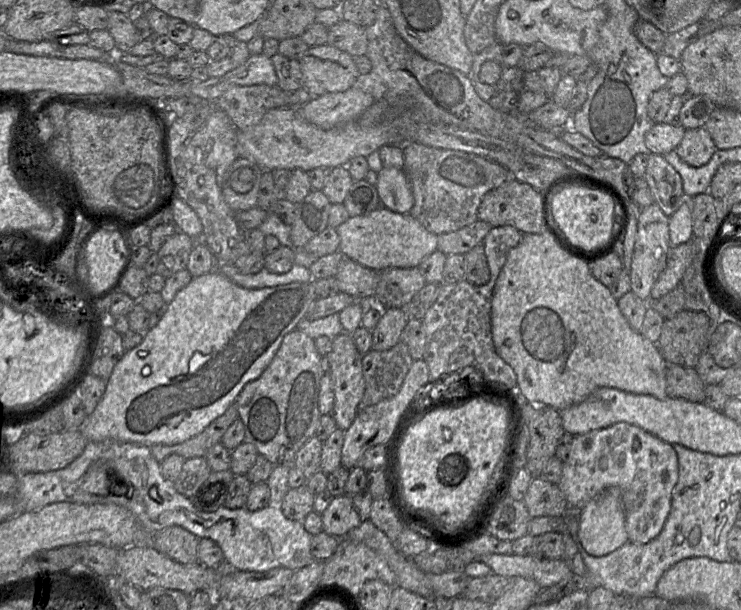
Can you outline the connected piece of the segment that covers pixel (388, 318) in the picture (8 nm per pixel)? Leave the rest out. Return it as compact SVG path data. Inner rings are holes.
M402 308L383 309L383 314L372 330L372 349L385 351L401 341L408 316Z

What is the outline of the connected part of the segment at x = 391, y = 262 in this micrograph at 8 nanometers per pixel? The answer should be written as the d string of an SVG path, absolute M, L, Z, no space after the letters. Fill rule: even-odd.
M383 206L369 214L350 217L336 228L340 237L339 250L345 257L360 265L382 271L387 268L414 268L437 250L438 237L417 219L393 212Z

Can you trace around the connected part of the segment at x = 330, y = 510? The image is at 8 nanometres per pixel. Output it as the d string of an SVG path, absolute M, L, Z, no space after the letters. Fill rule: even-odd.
M339 495L321 514L323 531L339 539L343 539L349 531L362 522L352 502L353 495Z

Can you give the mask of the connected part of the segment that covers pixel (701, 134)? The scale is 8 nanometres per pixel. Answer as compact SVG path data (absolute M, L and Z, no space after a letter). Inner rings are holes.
M699 127L686 129L675 151L688 165L701 167L709 162L716 151L716 146L707 130Z

